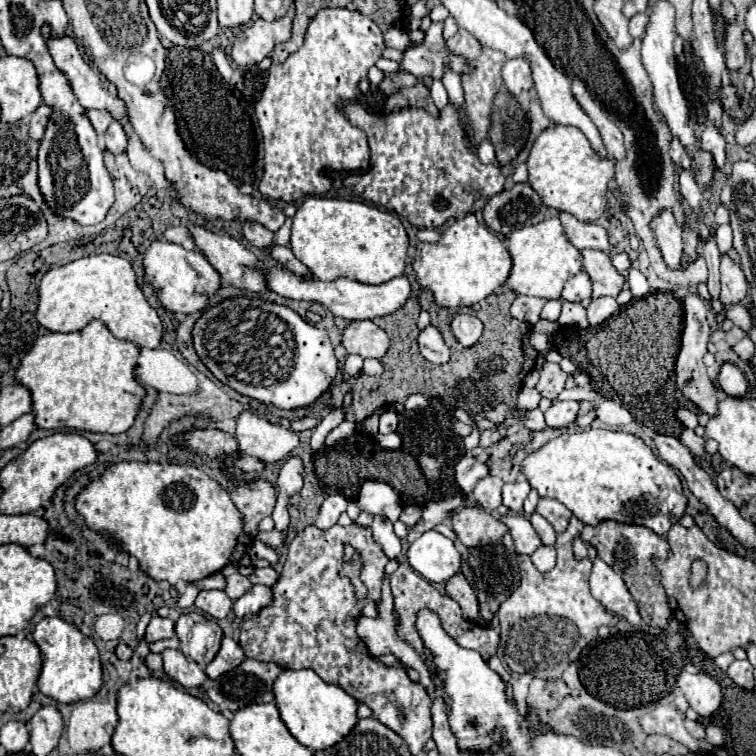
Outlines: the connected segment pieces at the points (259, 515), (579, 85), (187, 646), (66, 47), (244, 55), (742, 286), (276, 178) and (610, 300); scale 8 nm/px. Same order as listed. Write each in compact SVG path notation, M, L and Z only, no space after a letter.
M256 481L256 483L250 483L250 485L244 485L244 487L238 487L236 489L236 497L232 497L234 505L238 507L240 515L242 515L242 525L244 525L244 533L250 535L252 539L256 539L258 535L258 523L266 517L266 515L272 515L272 509L276 505L276 493L272 489L272 485L268 481Z
M572 79L572 93L576 95L576 101L580 103L580 107L584 107L588 117L596 123L596 127L598 127L598 131L600 131L600 135L604 139L604 145L606 145L608 153L612 155L612 159L622 161L626 157L622 131L614 125L614 121L608 117L608 113L604 113L600 103L596 103L592 99L592 95L586 91L586 87L584 87L584 83L580 79Z
M186 613L176 621L180 651L194 659L202 669L216 657L222 641L222 629L214 619L202 613Z
M48 27L42 29L42 35L46 37L46 43L48 43L48 49L50 49L50 55L52 55L54 63L56 63L56 67L60 67L60 69L66 73L66 77L70 79L72 91L74 91L76 99L80 101L80 105L82 105L84 109L106 109L124 129L130 127L128 113L126 113L126 103L124 103L118 95L112 95L110 89L106 87L106 83L100 81L100 75L98 75L98 73L84 61L84 57L80 55L80 51L78 51L74 39L72 39L72 37L58 37L58 39L56 39L56 37L50 37L50 29L48 29Z
M292 9L284 19L278 19L274 23L256 19L250 25L244 25L234 39L232 59L238 65L250 65L262 61L266 55L272 53L276 43L288 39L290 23L292 23Z
M728 255L720 257L720 301L722 305L738 305L746 297L746 279L740 265L734 265Z
M320 9L308 25L304 45L283 63L271 65L267 71L266 86L254 107L264 135L264 175L258 191L266 199L292 203L306 195L326 193L332 186L331 181L326 182L322 177L322 169L326 167L336 171L358 171L368 167L366 135L358 127L352 127L344 115L336 111L336 101L360 97L360 91L356 89L358 81L366 77L382 49L384 35L372 19L350 9Z
M598 297L588 307L588 321L590 321L590 325L600 325L608 317L612 317L618 309L620 309L620 305L616 303L614 297Z

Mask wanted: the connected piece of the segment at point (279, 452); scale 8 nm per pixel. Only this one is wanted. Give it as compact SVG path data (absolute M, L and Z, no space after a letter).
M242 411L236 419L236 439L240 453L260 461L280 461L298 445L298 435L282 425L274 425L252 411Z

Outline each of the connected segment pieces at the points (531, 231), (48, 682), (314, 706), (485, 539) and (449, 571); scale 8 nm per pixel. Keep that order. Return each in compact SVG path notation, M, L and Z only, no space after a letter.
M550 217L538 225L530 225L510 233L506 239L506 249L512 257L512 271L506 279L506 287L518 295L542 297L542 299L560 299L562 285L582 269L580 253L574 245L568 243L562 231L558 217Z
M44 617L32 631L32 639L42 653L42 671L38 677L40 693L52 697L58 703L74 703L90 699L102 687L100 655L94 641L82 635L74 625L58 619Z
M284 669L276 677L272 691L276 707L288 731L298 743L312 751L322 751L332 743L338 743L356 725L356 699L352 699L344 689L324 683L312 669Z
M464 507L452 515L452 529L466 547L496 543L508 531L504 523L494 519L484 509L472 509L472 507Z
M424 531L407 550L407 559L416 573L430 583L444 583L460 569L460 553L454 541L432 531Z

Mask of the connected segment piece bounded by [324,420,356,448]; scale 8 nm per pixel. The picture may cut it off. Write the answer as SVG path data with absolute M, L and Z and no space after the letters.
M344 420L338 427L333 429L326 437L324 447L332 447L337 442L346 439L356 432L356 423Z

